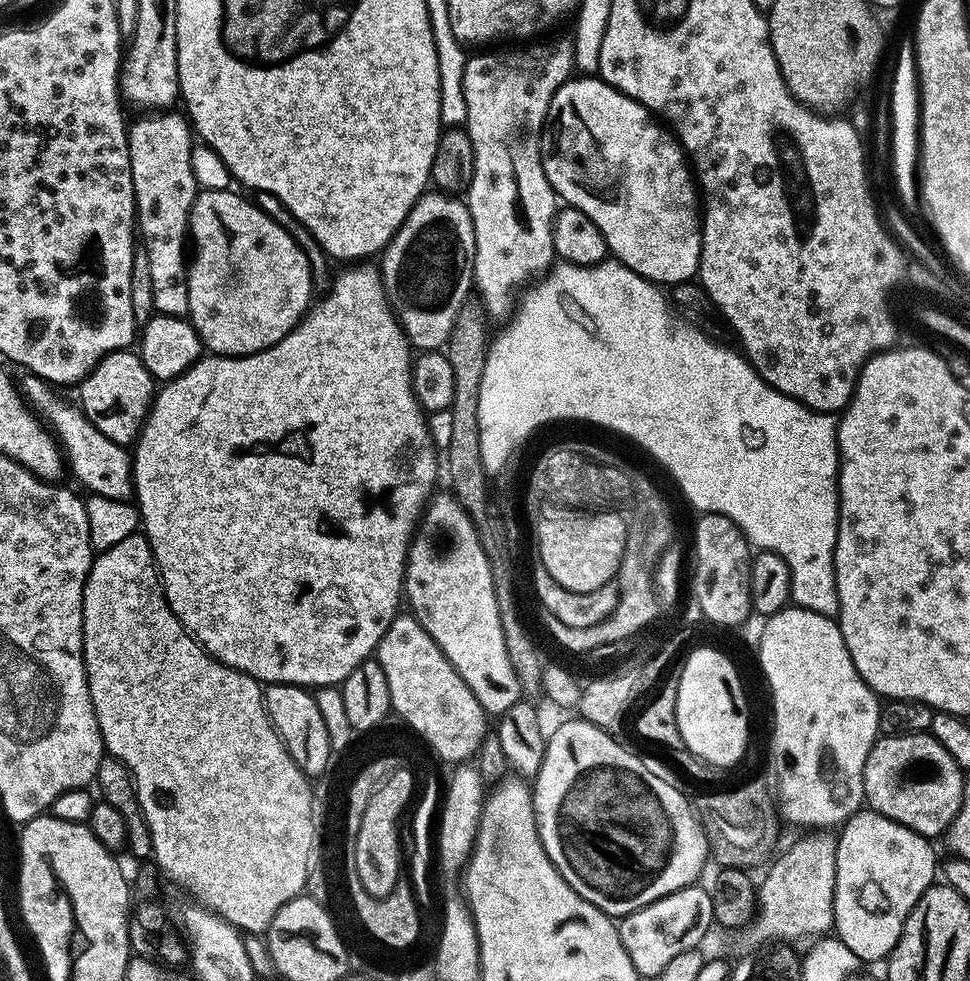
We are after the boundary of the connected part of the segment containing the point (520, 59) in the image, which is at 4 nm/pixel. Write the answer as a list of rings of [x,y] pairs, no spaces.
[[[571,39],[532,43],[536,42],[525,43],[528,44],[525,48],[508,48],[505,52],[469,55],[462,74],[462,94],[465,95],[468,115],[466,131],[474,150],[473,180],[466,191],[476,243],[474,286],[484,304],[484,311],[493,321],[511,317],[522,290],[527,289],[530,282],[541,279],[557,259],[552,227],[556,224],[558,197],[546,178],[541,136],[548,123],[554,94],[573,75],[576,49]]]

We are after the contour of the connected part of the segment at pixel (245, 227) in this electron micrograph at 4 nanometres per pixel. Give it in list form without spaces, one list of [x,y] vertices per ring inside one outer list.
[[[208,188],[197,191],[196,201],[192,204],[192,215],[188,218],[190,229],[190,240],[196,243],[196,253],[191,253],[188,264],[188,293],[190,294],[190,306],[188,307],[187,319],[191,320],[196,333],[200,335],[200,343],[209,353],[217,356],[249,356],[255,352],[266,350],[274,346],[286,334],[290,334],[292,329],[304,319],[313,303],[312,296],[312,264],[308,261],[308,256],[304,253],[304,248],[279,224],[276,220],[271,220],[262,209],[256,204],[251,204],[244,196],[239,196],[236,192],[231,192],[228,188]]]

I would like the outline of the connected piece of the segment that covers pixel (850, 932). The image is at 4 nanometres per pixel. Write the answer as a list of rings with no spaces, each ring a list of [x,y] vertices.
[[[871,810],[856,812],[849,820],[844,821],[842,827],[839,829],[836,837],[836,885],[834,886],[834,906],[832,907],[834,932],[841,942],[845,943],[854,952],[860,962],[866,962],[866,960],[883,961],[887,957],[902,934],[902,926],[906,922],[910,910],[914,910],[918,898],[922,898],[922,894],[926,889],[931,888],[937,879],[938,859],[936,860],[936,852],[932,849],[932,844],[933,841],[929,837],[920,836],[914,830],[910,830],[906,826],[902,826],[898,822],[894,822],[890,818],[886,818],[882,814]]]

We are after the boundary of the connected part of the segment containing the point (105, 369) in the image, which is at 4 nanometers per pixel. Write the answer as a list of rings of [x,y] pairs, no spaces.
[[[125,350],[106,354],[106,358],[102,358],[98,366],[94,366],[92,373],[80,381],[78,391],[78,407],[95,428],[102,430],[102,434],[106,434],[110,442],[135,445],[140,427],[148,418],[154,395],[152,375],[146,370],[139,351]]]

